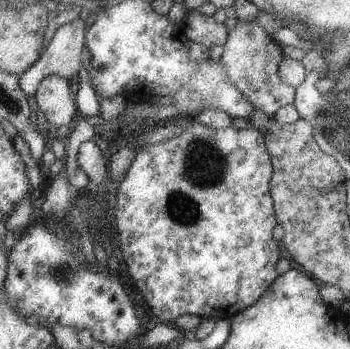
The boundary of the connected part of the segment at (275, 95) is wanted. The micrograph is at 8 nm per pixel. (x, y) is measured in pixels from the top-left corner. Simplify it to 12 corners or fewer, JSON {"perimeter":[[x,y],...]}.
{"perimeter":[[240,22],[220,57],[230,82],[274,116],[296,88],[282,46]]}

